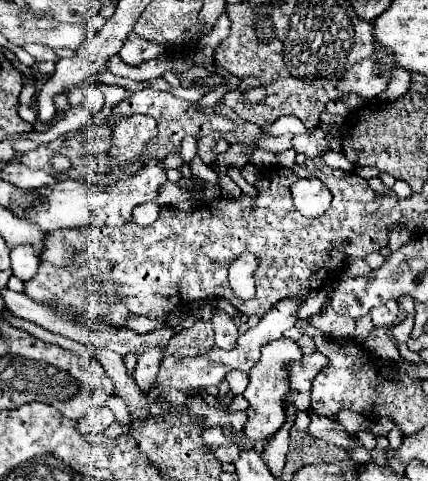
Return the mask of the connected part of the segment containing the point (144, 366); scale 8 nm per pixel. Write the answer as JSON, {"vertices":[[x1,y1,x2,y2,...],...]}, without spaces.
{"vertices":[[150,349,138,357,138,363,134,369,134,381,142,393,150,393,154,389,162,357,164,353,160,349]]}

